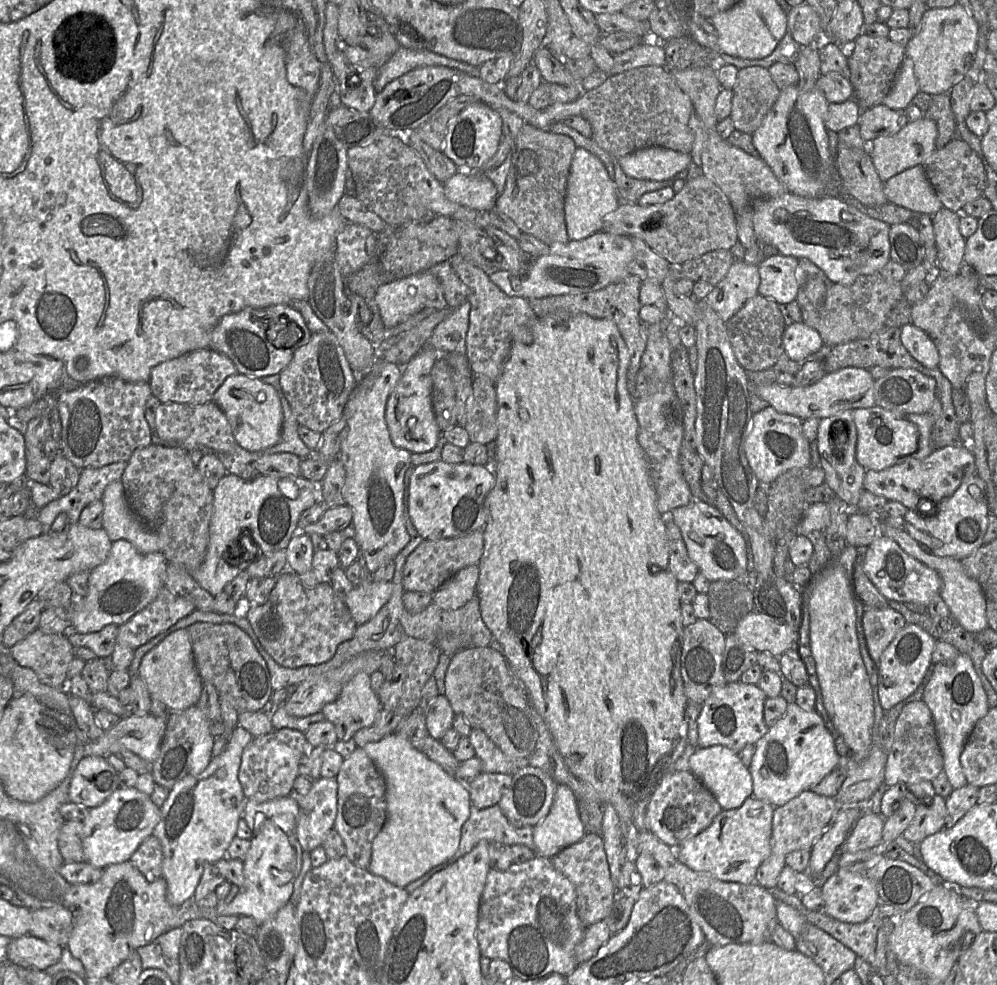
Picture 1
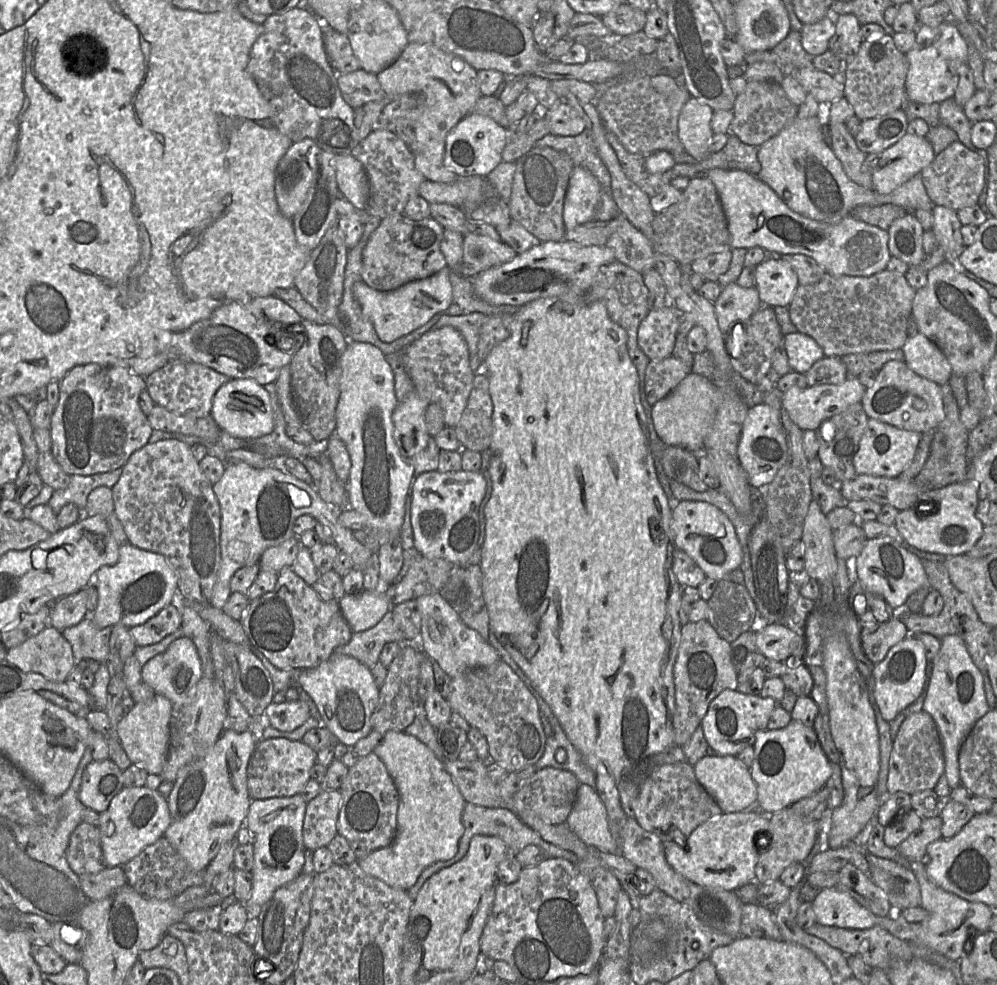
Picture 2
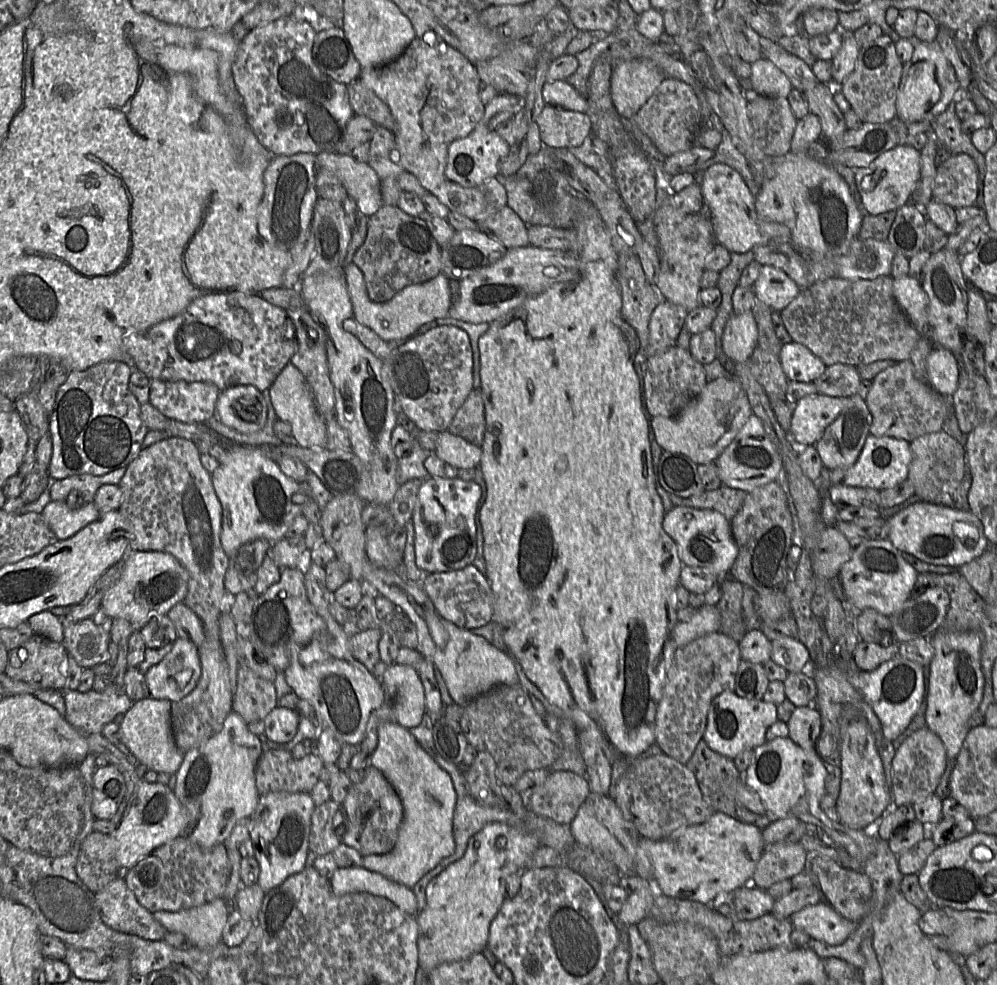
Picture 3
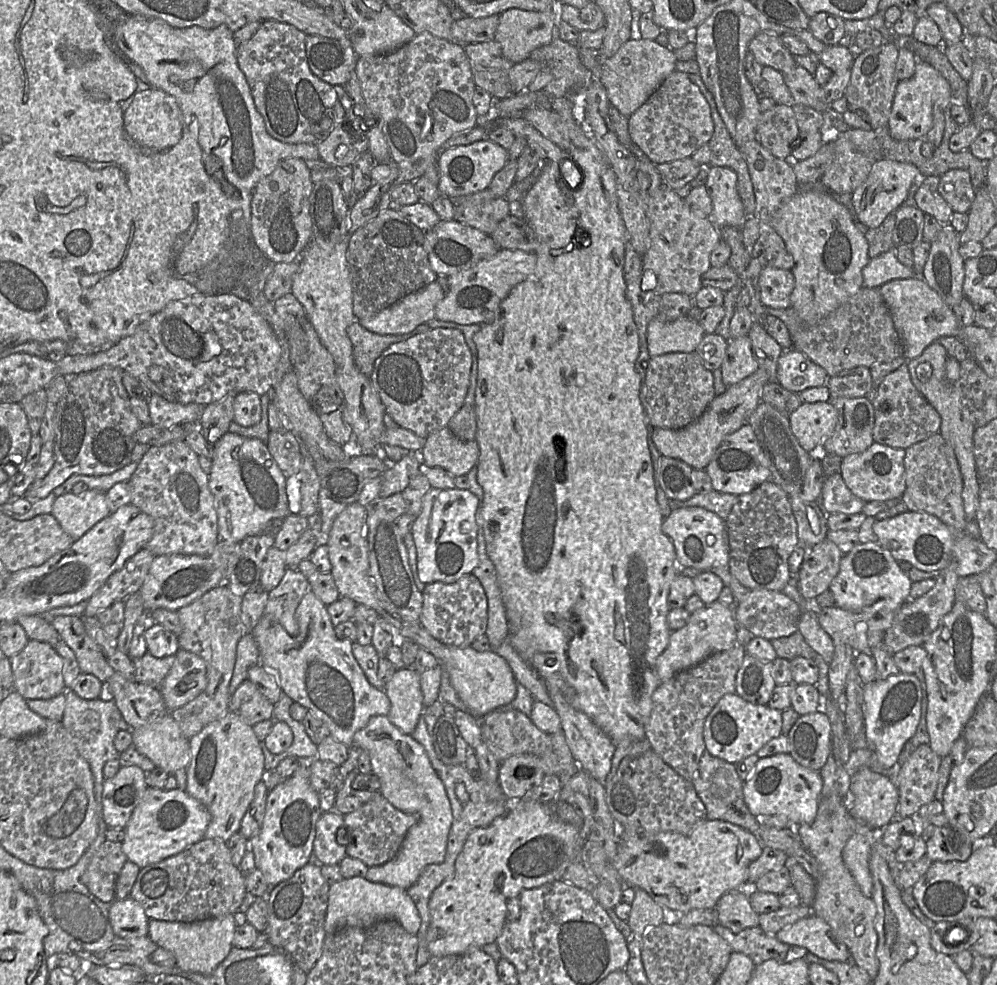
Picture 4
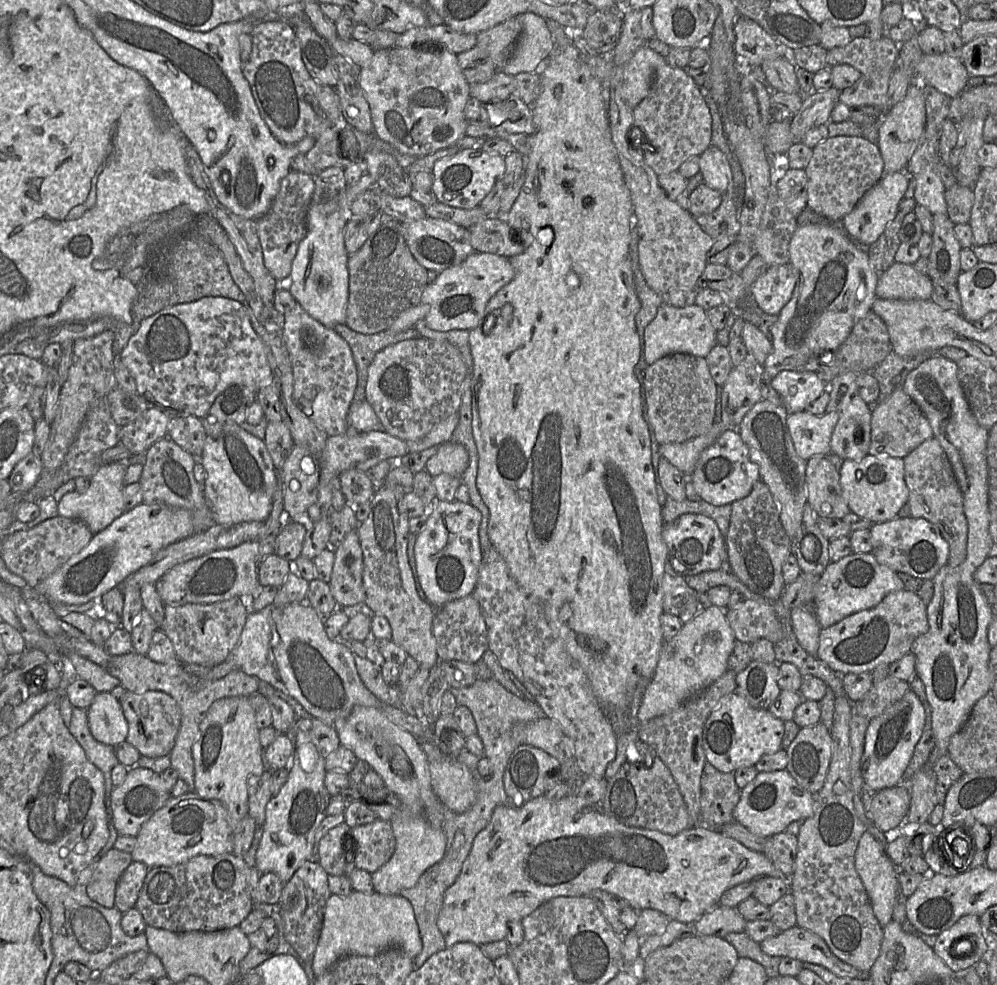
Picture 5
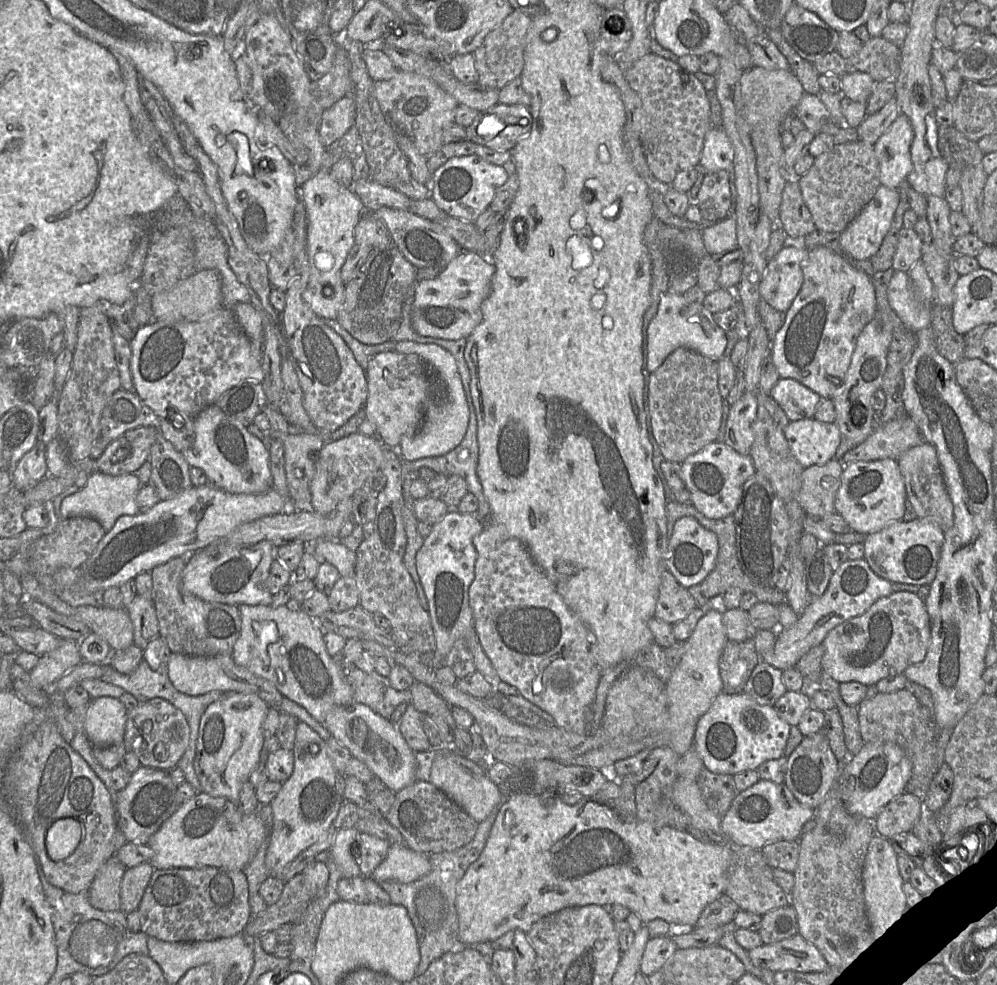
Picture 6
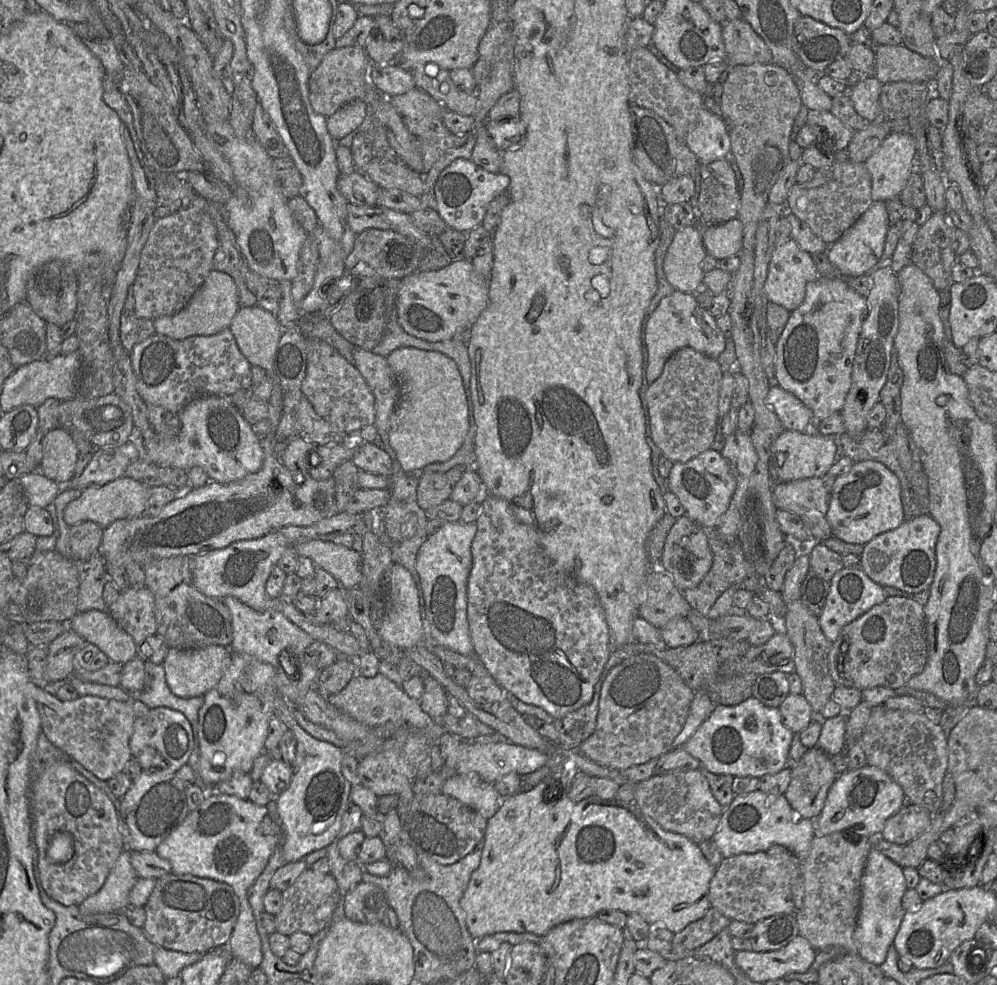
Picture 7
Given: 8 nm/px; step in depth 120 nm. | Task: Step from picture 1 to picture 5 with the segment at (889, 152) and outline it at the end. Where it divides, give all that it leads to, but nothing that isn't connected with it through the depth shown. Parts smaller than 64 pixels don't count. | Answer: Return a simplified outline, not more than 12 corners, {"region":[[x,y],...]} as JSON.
{"region":[[885,173],[841,221],[871,245],[896,215],[909,184]]}

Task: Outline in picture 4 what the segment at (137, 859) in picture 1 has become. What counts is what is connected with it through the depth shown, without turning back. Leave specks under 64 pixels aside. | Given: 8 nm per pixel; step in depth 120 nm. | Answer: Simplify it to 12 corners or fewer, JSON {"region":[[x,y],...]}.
{"region":[[203,838],[141,868],[130,897],[149,919],[239,911],[245,875]]}

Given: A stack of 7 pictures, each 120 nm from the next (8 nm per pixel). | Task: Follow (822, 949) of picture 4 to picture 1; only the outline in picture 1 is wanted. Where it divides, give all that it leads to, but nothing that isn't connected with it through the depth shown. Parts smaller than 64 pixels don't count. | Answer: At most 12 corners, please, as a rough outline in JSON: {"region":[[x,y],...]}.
{"region":[[838,868],[821,890],[824,912],[866,921],[879,903],[865,873]]}

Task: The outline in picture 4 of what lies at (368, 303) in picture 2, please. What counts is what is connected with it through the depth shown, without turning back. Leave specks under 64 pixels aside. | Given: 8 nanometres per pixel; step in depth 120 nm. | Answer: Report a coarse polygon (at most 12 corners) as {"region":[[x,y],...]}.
{"region":[[435,281],[357,322],[404,335],[434,319],[444,296]]}

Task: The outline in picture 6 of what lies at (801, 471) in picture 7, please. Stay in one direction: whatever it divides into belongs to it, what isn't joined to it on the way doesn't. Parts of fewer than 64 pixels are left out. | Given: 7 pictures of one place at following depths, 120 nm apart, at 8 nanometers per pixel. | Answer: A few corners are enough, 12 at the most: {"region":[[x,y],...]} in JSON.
{"region":[[789,422],[784,435],[804,469],[833,459],[835,423]]}

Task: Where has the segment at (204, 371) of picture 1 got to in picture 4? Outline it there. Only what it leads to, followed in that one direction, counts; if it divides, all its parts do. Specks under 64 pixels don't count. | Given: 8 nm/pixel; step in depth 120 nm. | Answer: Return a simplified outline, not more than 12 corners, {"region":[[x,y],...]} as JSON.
{"region":[[151,395],[151,425],[161,429],[198,423],[203,405]]}

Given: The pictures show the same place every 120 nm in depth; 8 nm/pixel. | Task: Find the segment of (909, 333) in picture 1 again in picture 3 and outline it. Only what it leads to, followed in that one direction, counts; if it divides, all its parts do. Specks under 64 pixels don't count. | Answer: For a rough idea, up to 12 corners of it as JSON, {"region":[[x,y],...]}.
{"region":[[934,346],[926,360],[928,384],[944,397],[958,386],[953,354]]}

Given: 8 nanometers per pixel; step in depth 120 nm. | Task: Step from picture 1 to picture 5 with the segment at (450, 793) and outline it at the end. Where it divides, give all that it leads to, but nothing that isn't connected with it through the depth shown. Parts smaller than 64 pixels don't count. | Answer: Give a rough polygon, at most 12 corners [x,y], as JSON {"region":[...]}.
{"region":[[379,709],[333,728],[399,800],[375,892],[413,887],[445,852],[423,816],[436,797],[419,740]]}

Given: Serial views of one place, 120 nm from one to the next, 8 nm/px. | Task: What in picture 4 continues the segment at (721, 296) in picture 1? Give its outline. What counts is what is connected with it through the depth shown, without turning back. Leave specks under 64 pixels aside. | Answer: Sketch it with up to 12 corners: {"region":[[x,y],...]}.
{"region":[[749,336],[729,339],[722,366],[728,388],[759,369]]}

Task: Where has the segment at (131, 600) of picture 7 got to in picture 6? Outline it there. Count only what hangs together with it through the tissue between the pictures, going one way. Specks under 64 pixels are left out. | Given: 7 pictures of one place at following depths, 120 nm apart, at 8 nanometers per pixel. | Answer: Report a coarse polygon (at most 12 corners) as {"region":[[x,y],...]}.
{"region":[[137,595],[126,611],[133,643],[144,650],[159,636],[152,600]]}

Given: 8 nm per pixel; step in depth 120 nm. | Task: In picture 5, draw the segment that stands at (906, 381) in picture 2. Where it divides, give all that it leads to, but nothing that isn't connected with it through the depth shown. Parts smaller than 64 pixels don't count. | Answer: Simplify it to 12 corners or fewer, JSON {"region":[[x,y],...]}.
{"region":[[895,390],[872,408],[869,455],[904,459],[933,431]]}

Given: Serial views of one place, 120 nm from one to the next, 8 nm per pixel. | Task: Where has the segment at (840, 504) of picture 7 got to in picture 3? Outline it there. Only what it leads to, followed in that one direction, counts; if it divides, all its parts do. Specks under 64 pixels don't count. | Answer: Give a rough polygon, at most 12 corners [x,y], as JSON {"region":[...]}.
{"region":[[869,434],[832,485],[882,491],[907,479],[910,442]]}

